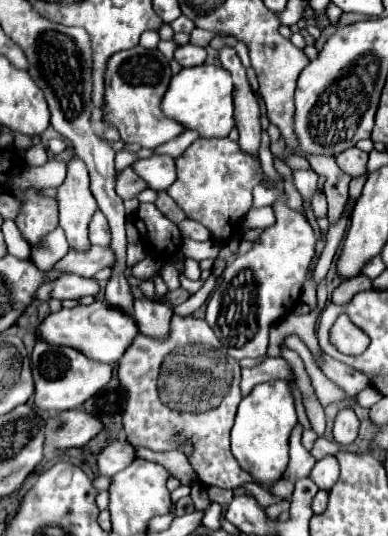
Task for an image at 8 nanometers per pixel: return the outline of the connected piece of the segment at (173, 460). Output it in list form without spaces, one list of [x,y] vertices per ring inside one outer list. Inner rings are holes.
[[[134,447],[134,451],[142,459],[166,465],[166,469],[170,471],[170,475],[179,479],[181,484],[193,486],[197,483],[196,474],[190,463],[188,463],[188,457],[182,455],[180,451],[160,453],[160,451],[152,451],[152,449],[146,449],[146,447]]]

